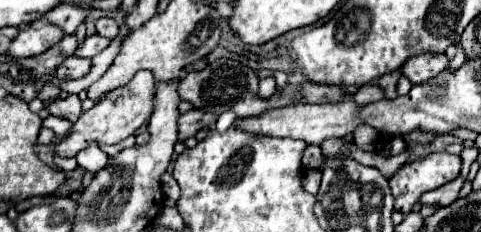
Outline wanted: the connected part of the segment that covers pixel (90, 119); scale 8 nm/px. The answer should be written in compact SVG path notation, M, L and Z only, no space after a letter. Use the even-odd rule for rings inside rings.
M140 70L124 88L116 88L116 90L108 92L102 100L96 102L96 106L92 110L82 112L78 122L72 126L70 134L56 142L56 154L60 154L60 156L76 156L92 140L94 142L116 144L116 142L128 138L146 120L150 120L150 114L154 112L154 90L156 90L154 74L150 70L148 72Z

